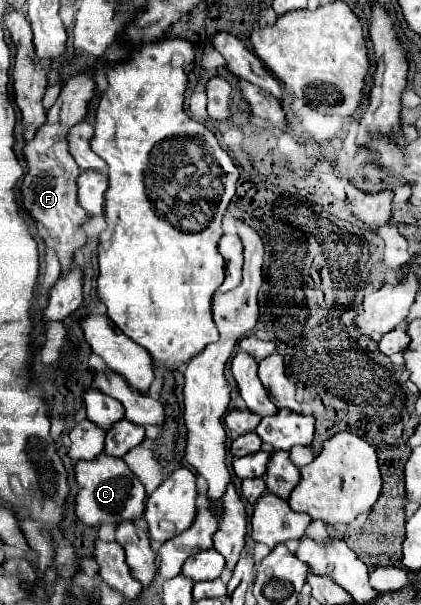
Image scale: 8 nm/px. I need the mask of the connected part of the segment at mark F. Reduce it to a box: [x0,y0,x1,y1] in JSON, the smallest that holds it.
[20,74,96,272]

